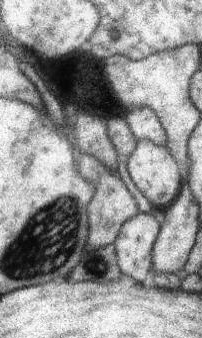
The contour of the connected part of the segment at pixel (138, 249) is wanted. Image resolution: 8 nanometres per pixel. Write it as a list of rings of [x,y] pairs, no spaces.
[[[140,212],[127,228],[123,228],[123,240],[113,244],[122,275],[143,287],[155,286],[153,249],[157,234],[160,234],[159,222],[151,214]]]

